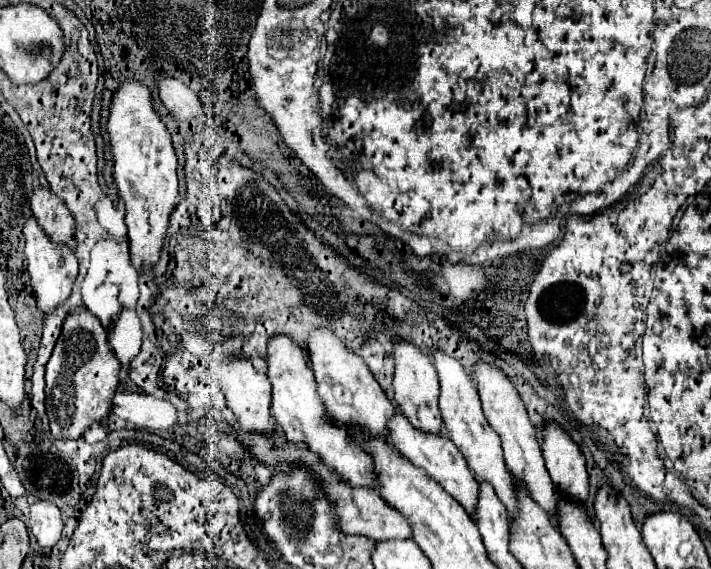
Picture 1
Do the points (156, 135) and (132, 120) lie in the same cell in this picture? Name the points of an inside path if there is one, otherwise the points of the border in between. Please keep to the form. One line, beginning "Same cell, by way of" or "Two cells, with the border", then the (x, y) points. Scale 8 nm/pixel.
Same cell, by way of (145, 123)

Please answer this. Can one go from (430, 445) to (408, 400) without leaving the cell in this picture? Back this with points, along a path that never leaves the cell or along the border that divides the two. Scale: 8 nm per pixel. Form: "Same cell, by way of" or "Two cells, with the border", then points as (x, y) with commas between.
Two cells, with the border (397, 411), (400, 411), (410, 421), (410, 424), (413, 424), (414, 428), (420, 432), (425, 432), (429, 435), (441, 435), (443, 433)

